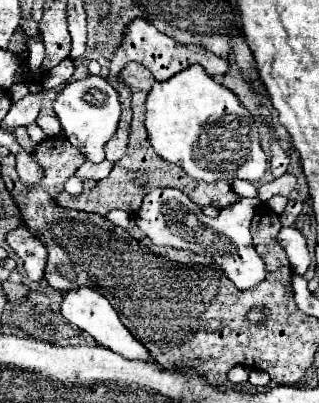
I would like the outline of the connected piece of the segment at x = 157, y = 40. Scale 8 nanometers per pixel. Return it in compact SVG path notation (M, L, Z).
M136 18L128 28L126 28L126 38L122 42L122 46L114 52L114 58L112 58L112 68L110 68L110 76L108 80L114 82L114 88L118 90L120 94L120 100L122 104L128 102L128 96L130 96L130 90L126 86L122 86L122 82L118 82L118 72L128 64L128 62L140 62L142 66L146 66L156 80L168 80L170 76L178 74L180 70L192 66L192 64L200 64L204 66L204 70L208 72L208 76L218 76L218 74L228 74L230 72L230 64L212 54L210 50L202 48L202 46L182 46L178 42L174 42L172 38L168 38L166 34L158 32L148 20L142 20L142 18Z

